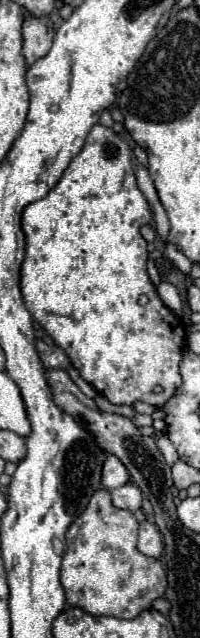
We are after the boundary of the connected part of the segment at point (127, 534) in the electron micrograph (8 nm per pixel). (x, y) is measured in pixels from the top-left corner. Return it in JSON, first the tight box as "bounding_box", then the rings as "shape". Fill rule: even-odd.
{"bounding_box":[60,490,166,618],"shape":[[[98,490],[86,510],[70,524],[66,552],[62,556],[60,582],[70,606],[82,606],[94,616],[136,618],[152,602],[164,596],[166,572],[156,558],[148,558],[136,548],[138,522],[130,510],[114,508],[110,494]]]}

